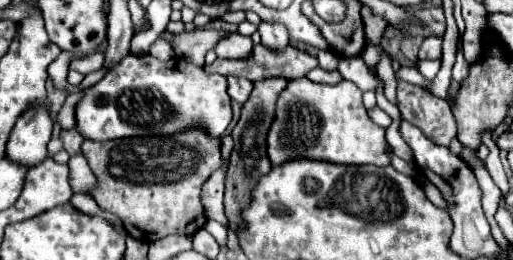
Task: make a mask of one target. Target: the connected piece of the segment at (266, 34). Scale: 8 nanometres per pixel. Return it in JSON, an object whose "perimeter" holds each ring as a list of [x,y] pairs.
{"perimeter":[[[261,22],[259,34],[261,34],[261,44],[271,48],[271,50],[283,50],[289,44],[289,32],[283,24]]]}

